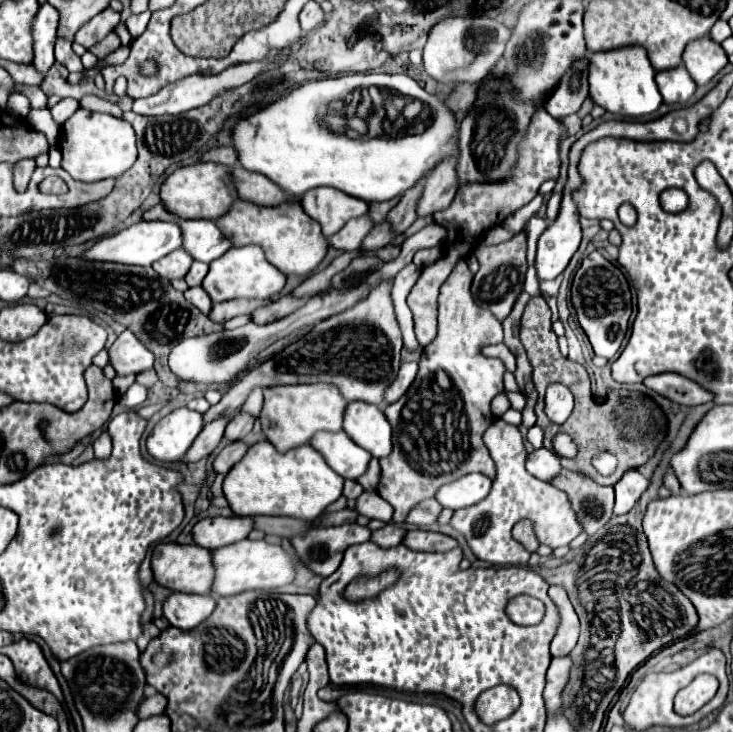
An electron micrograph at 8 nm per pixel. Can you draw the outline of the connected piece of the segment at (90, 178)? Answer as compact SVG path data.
M79 108L63 124L59 148L63 154L61 168L65 172L69 172L69 176L73 180L79 180L79 182L97 182L97 180L105 180L105 178L117 178L137 158L135 132L127 120L115 118L111 114L91 112L85 108Z

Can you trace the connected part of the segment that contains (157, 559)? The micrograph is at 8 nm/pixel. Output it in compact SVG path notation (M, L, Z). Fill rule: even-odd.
M163 542L157 544L151 558L151 568L155 582L161 586L175 590L175 592L187 592L187 594L209 594L211 582L213 582L213 566L211 566L211 552L197 546L197 544L177 544L177 542Z

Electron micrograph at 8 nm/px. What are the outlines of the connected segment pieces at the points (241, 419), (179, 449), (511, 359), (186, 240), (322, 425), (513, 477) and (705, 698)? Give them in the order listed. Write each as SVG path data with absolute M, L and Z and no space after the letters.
M241 410L241 412L227 424L227 428L225 428L225 438L227 438L227 440L241 440L243 436L247 436L247 434L251 432L253 424L255 424L255 416L251 416L251 414L247 414L247 412Z
M179 408L161 418L147 436L147 452L161 462L177 462L203 428L203 416L189 408Z
M485 346L481 352L483 352L485 356L499 358L509 372L515 372L515 356L511 354L511 350L509 350L507 346Z
M181 220L183 248L199 262L213 262L233 244L223 238L213 220Z
M297 384L297 386L273 386L265 388L265 402L259 414L259 422L267 440L279 450L287 452L301 444L307 444L309 438L319 432L339 432L343 428L343 410L347 400L327 384Z
M495 418L493 424L485 430L483 442L495 460L497 466L497 478L493 480L491 492L487 498L481 502L455 510L451 516L451 526L461 532L473 550L473 554L489 564L517 564L517 566L527 566L529 552L511 536L511 528L519 520L531 520L533 522L533 532L539 540L539 544L545 544L549 548L559 548L567 546L577 534L583 532L579 526L575 512L571 510L571 504L567 502L567 494L561 490L555 490L551 484L537 480L525 470L525 446L521 432L517 426L507 424L503 418Z
M711 674L697 676L689 686L685 686L674 699L674 710L677 714L687 716L697 712L707 704L717 692L717 678Z

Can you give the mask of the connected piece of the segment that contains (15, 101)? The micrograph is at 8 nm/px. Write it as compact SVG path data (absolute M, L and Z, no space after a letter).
M11 94L9 96L9 102L7 102L7 110L13 114L13 116L17 116L17 118L25 118L29 112L31 112L31 102L29 102L29 98L27 96L23 96L23 94Z

